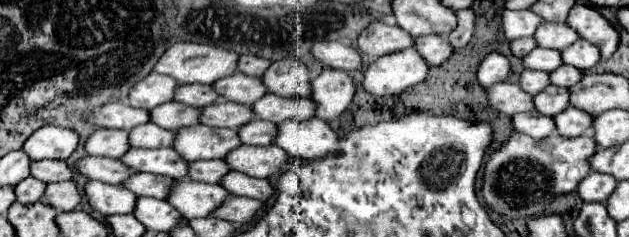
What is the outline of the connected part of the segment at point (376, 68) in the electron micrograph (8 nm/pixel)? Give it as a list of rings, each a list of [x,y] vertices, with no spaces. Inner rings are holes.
[[[408,47],[398,53],[384,55],[376,61],[372,61],[362,79],[364,91],[370,95],[382,97],[382,95],[398,95],[404,89],[422,83],[428,77],[428,65],[420,55],[416,55],[414,47]]]

